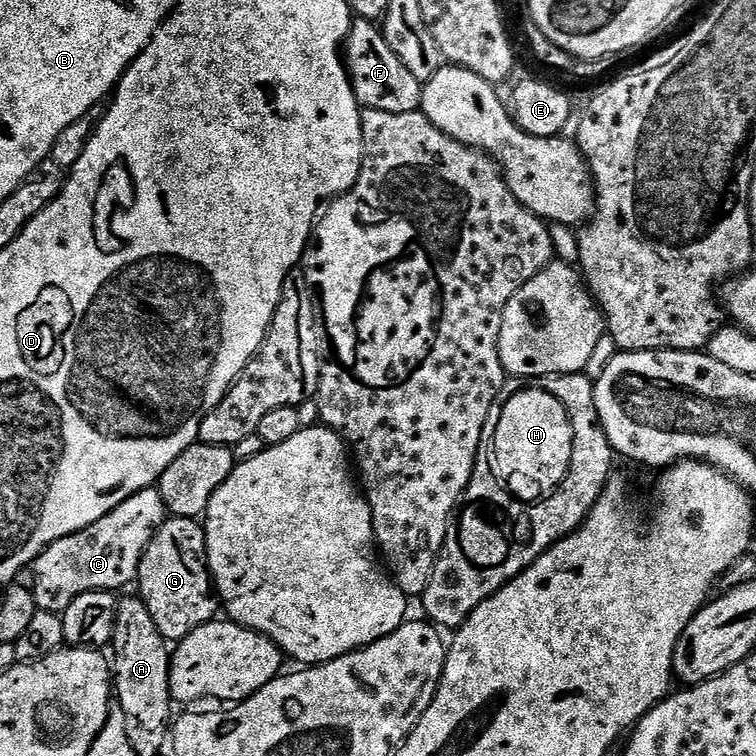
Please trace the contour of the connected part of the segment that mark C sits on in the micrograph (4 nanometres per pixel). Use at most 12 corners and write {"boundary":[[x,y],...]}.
{"boundary":[[153,486],[34,565],[37,609],[135,585],[165,519]]}

